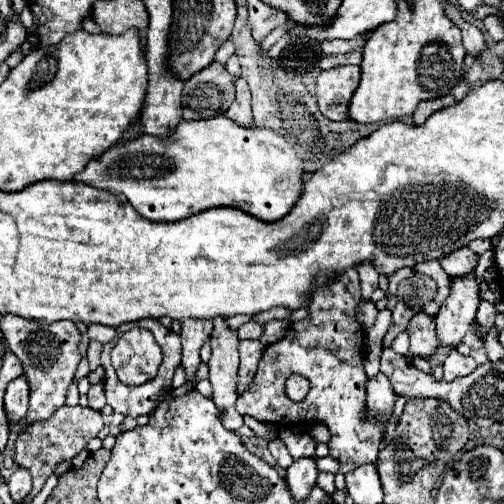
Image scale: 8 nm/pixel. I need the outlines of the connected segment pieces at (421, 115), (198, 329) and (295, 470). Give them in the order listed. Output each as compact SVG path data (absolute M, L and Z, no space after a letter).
M452 94L448 96L442 96L442 98L434 98L434 100L424 100L418 104L416 112L414 112L414 124L424 124L428 116L432 116L436 110L440 108L446 108L446 106L452 106L456 100Z
M184 320L182 322L182 366L186 370L186 378L190 380L198 366L200 366L200 348L212 336L212 322L196 322Z
M314 458L294 460L292 466L286 470L286 484L288 484L292 498L296 500L308 498L310 490L316 484L316 476L318 476L318 470L316 470Z

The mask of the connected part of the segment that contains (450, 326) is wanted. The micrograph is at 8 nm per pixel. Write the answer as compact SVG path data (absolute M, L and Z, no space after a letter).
M474 274L456 278L450 288L450 296L436 314L436 336L440 346L458 346L462 342L476 318L480 300Z

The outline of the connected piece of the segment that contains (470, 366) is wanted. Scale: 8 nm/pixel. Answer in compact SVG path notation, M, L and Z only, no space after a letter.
M452 350L448 354L448 358L444 360L444 380L446 382L452 382L456 380L458 376L464 376L464 374L470 374L478 364L474 362L474 358L470 356L462 356L458 350Z

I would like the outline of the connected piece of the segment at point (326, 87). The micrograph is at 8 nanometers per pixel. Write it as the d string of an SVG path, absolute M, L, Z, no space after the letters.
M338 66L322 70L318 76L316 98L320 112L330 120L348 120L350 100L360 84L360 66Z

